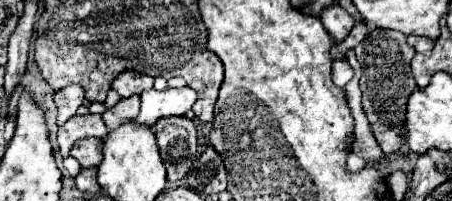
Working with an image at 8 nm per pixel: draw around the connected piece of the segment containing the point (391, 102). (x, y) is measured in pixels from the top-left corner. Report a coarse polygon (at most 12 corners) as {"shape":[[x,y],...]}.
{"shape":[[396,30],[354,48],[362,106],[386,154],[404,144],[414,48]]}

